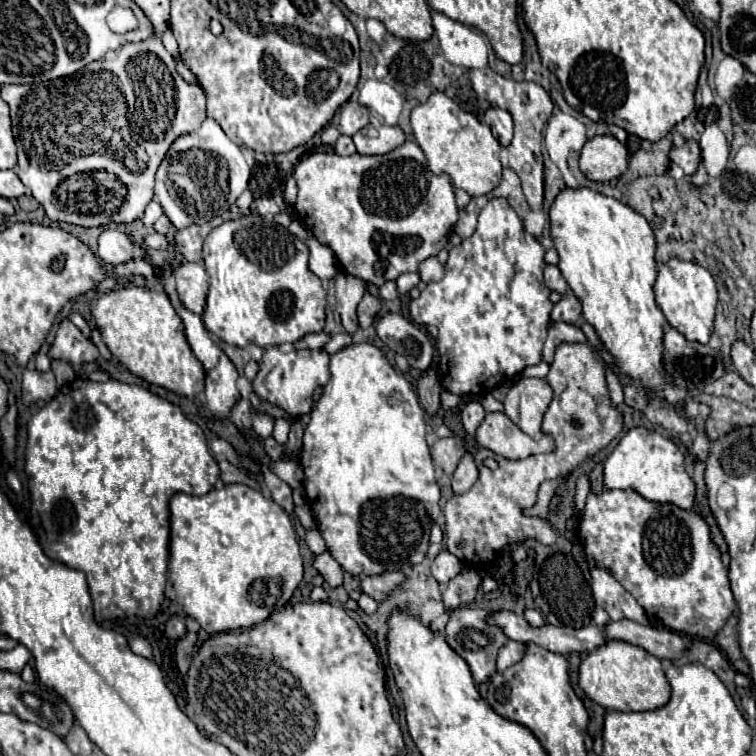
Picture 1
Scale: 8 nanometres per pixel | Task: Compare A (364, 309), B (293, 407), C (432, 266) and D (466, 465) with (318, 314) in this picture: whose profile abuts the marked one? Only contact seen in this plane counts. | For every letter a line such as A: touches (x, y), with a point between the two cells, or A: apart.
A: apart
B: touches (277, 345)
C: apart
D: apart

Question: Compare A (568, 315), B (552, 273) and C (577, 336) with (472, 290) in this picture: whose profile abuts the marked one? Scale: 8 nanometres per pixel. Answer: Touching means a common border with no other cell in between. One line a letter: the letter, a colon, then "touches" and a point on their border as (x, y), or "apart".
A: touches (549, 314)
B: touches (544, 280)
C: touches (544, 342)

